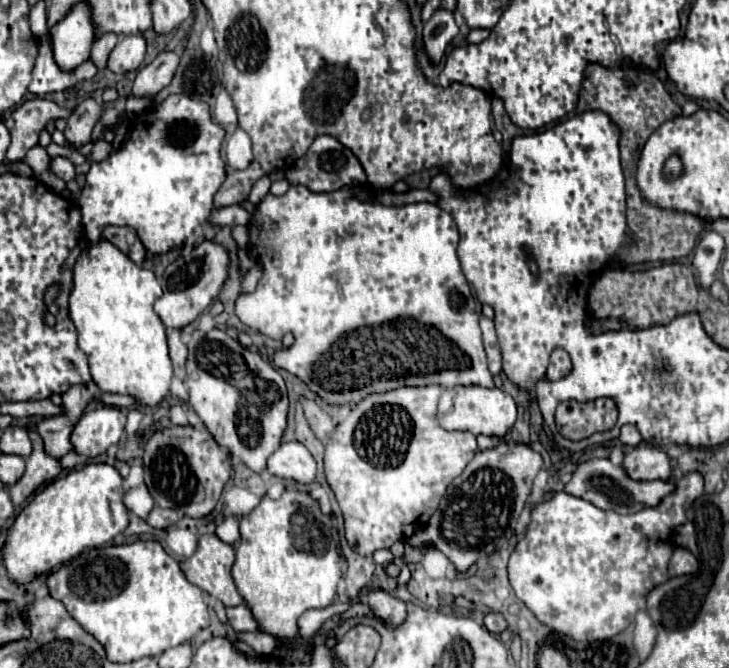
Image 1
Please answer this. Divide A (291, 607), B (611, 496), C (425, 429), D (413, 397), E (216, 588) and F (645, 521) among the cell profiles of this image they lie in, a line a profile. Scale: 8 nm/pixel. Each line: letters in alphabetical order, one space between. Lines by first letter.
A
B
C D
E
F

